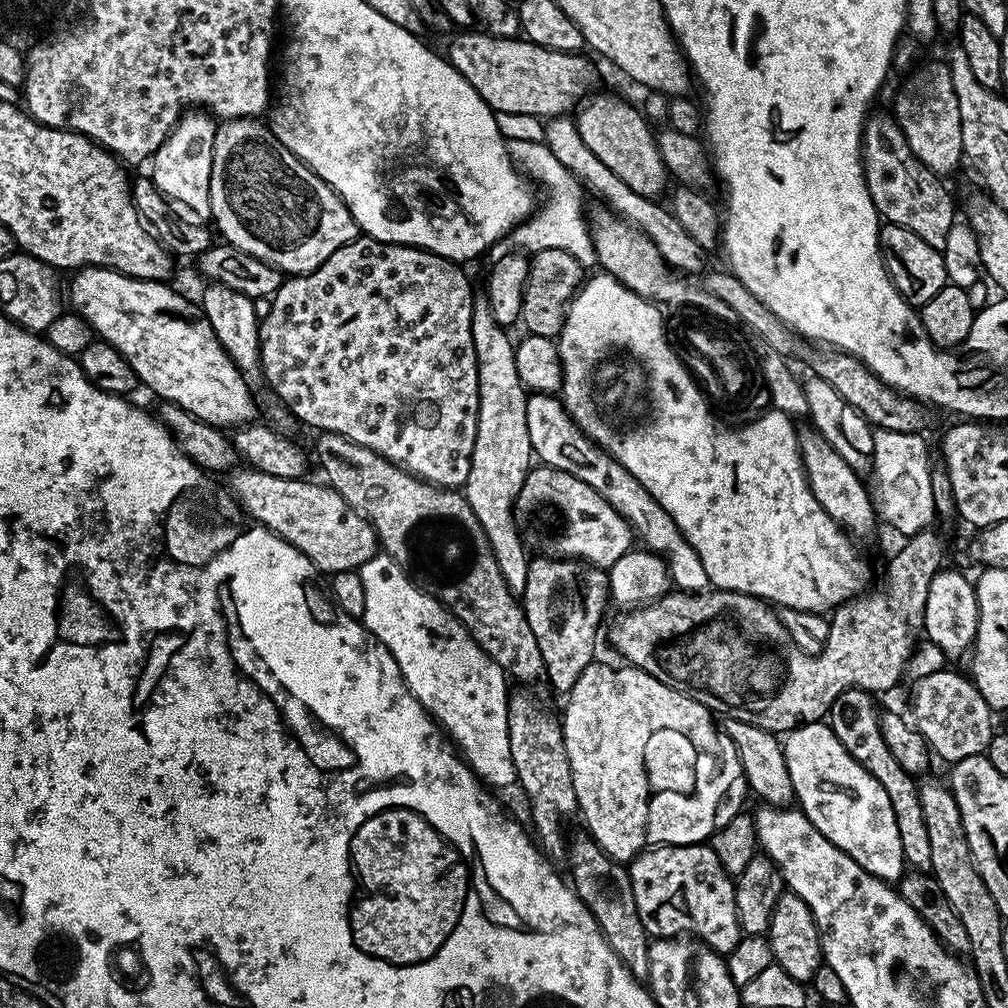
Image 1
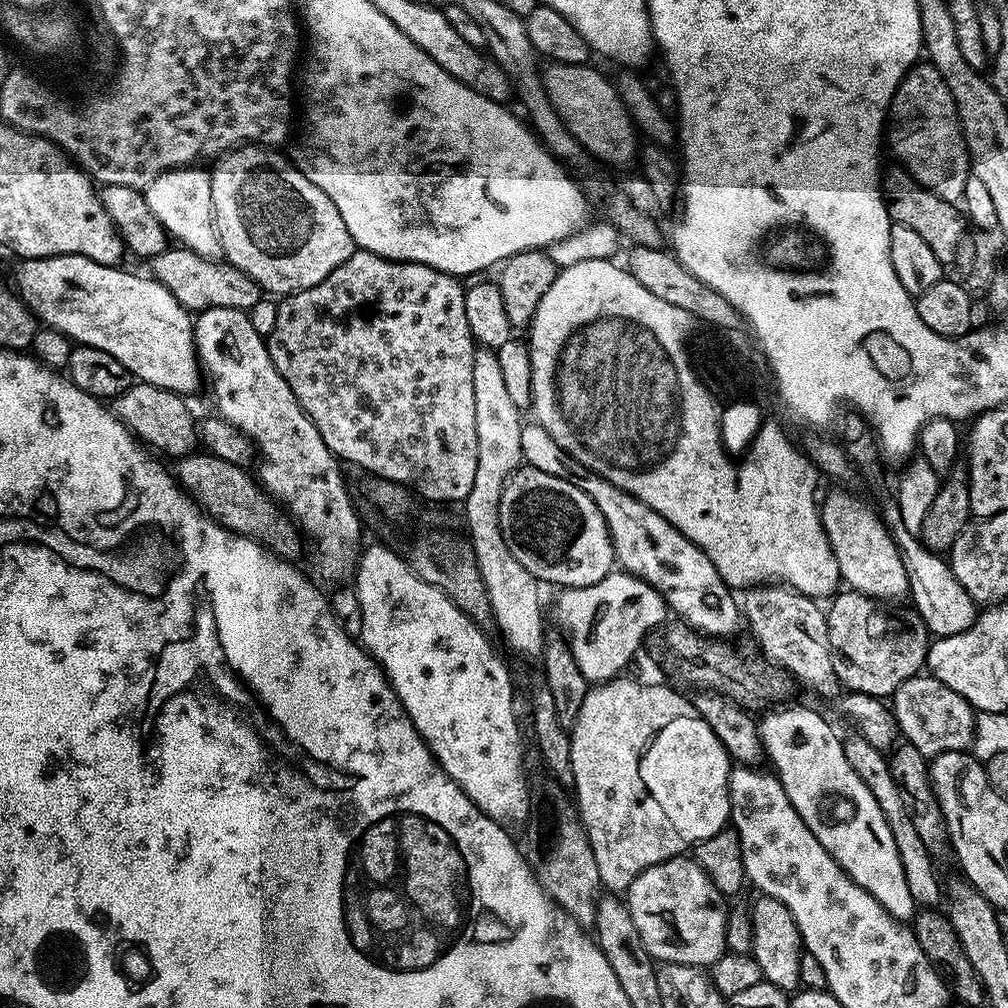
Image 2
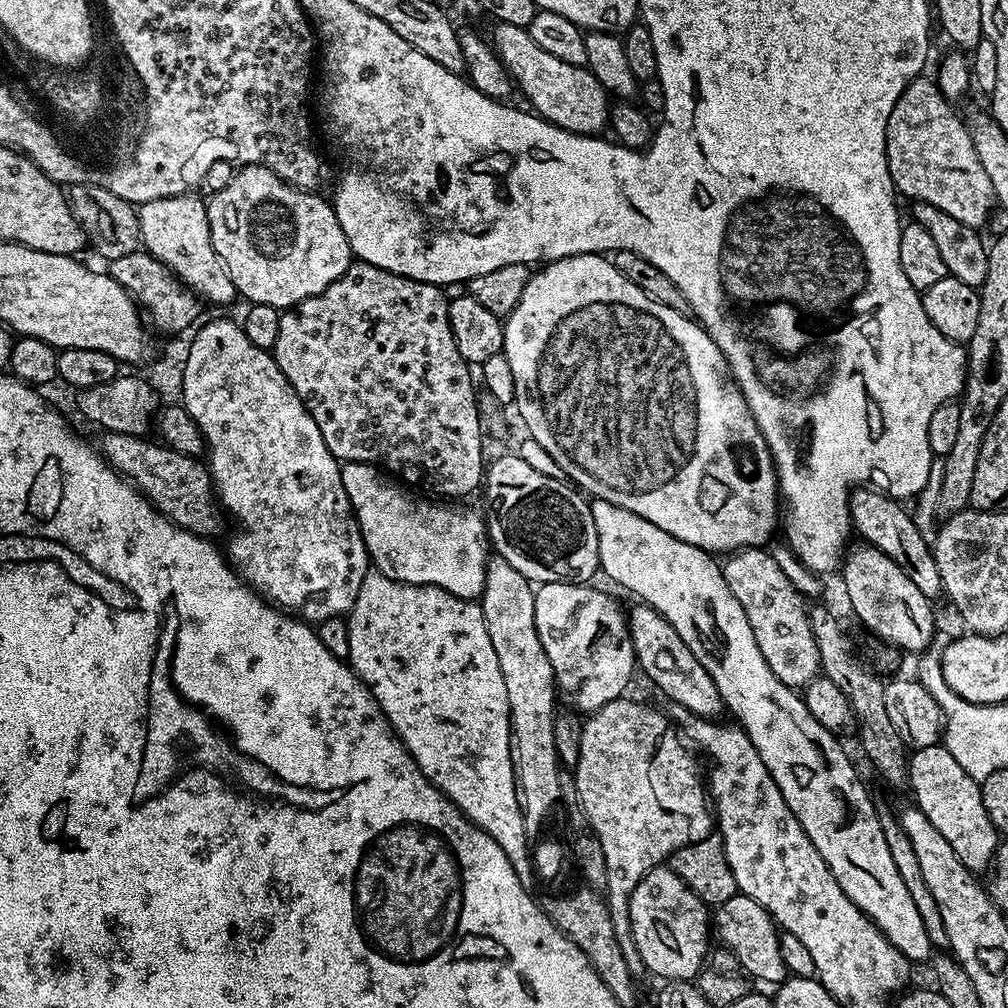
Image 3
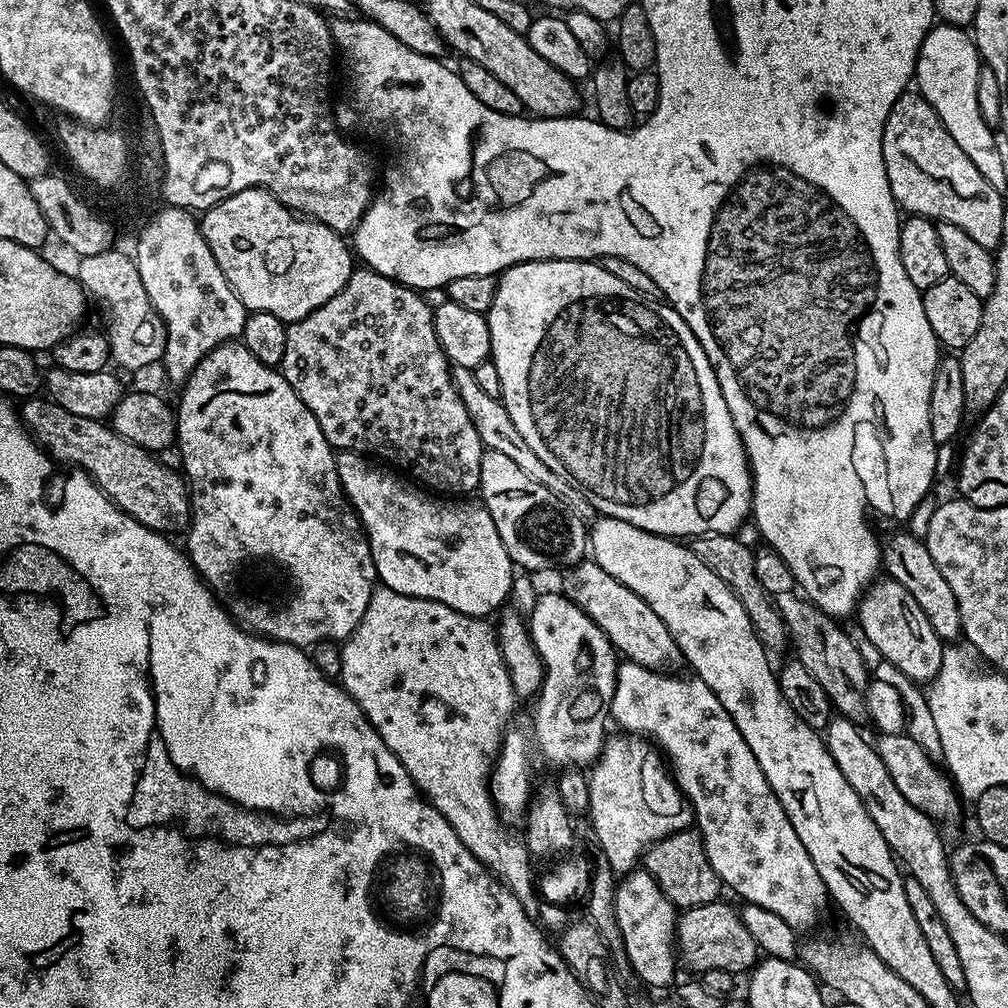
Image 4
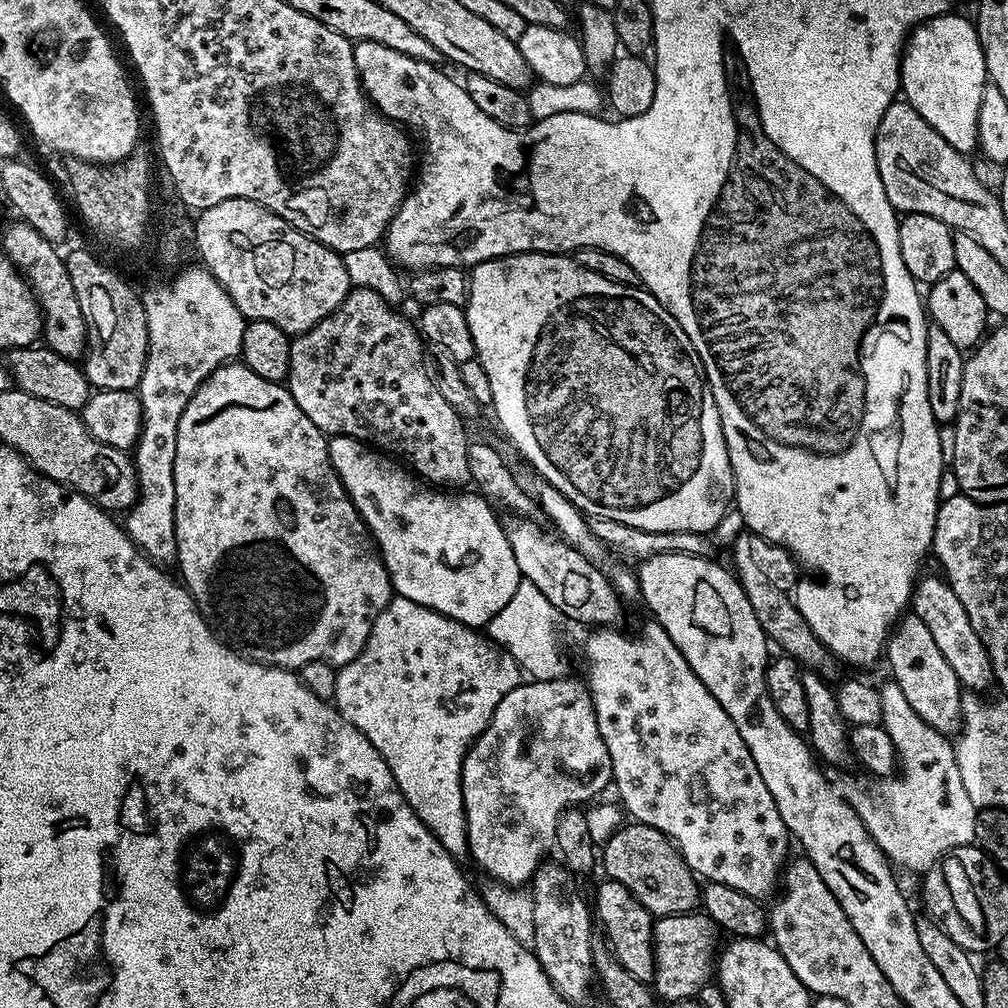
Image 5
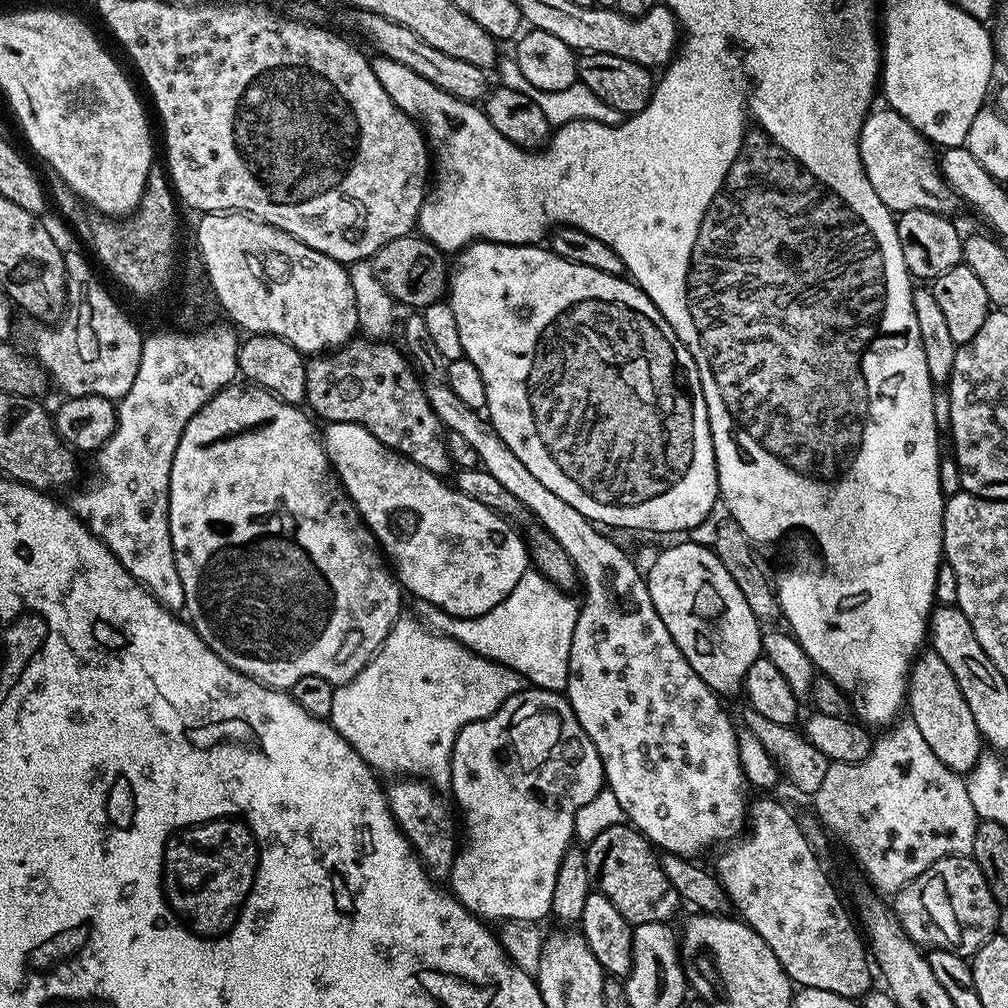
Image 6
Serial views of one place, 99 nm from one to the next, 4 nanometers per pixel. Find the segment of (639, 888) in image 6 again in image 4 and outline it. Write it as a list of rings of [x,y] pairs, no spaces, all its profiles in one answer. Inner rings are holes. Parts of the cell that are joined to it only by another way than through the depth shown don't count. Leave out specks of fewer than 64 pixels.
[[[699,831],[675,832],[657,844],[650,844],[642,857],[642,868],[654,878],[654,882],[658,882],[662,894],[666,894],[668,901],[675,904],[677,909],[687,910],[715,904],[721,899],[722,885],[718,874],[714,874],[714,866],[710,866],[706,858],[704,839]]]

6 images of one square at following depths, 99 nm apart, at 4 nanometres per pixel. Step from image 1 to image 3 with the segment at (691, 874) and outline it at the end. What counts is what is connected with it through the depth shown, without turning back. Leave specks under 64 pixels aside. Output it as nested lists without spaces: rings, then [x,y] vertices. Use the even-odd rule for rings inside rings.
[[[661,866],[651,868],[638,882],[634,894],[630,898],[630,922],[634,936],[634,946],[638,948],[640,955],[639,963],[645,965],[656,976],[661,976],[661,981],[671,982],[674,980],[695,981],[706,964],[706,957],[710,952],[710,908],[703,900],[674,874],[671,867]]]

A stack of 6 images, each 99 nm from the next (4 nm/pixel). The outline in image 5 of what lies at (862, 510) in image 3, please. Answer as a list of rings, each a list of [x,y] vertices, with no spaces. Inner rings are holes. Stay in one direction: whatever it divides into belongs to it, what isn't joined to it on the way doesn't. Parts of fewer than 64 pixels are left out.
[[[938,576],[921,577],[912,590],[910,608],[912,614],[925,623],[933,641],[937,643],[938,650],[946,662],[950,663],[950,668],[967,691],[980,694],[983,693],[982,690],[995,683],[992,664],[985,647],[982,646],[978,634],[974,633],[962,602],[946,580]]]

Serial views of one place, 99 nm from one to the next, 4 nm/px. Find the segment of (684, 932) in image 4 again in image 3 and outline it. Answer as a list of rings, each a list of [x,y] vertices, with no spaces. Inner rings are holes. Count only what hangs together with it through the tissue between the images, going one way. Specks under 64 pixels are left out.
[[[737,894],[715,905],[710,916],[710,928],[715,939],[716,936],[720,939],[717,940],[719,947],[727,948],[734,958],[738,958],[741,969],[753,981],[756,979],[764,984],[779,986],[789,979],[786,962],[782,962],[778,925],[766,909],[754,902],[754,898]]]

